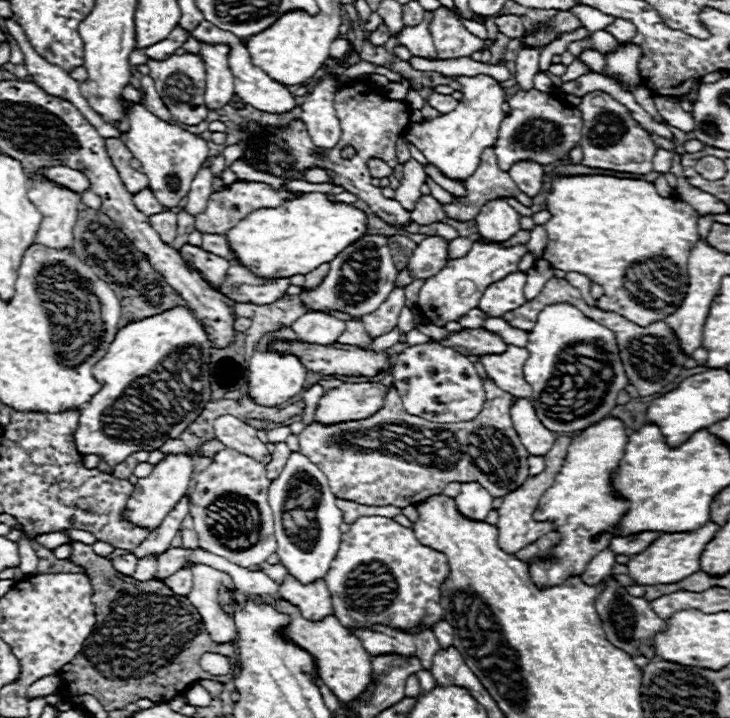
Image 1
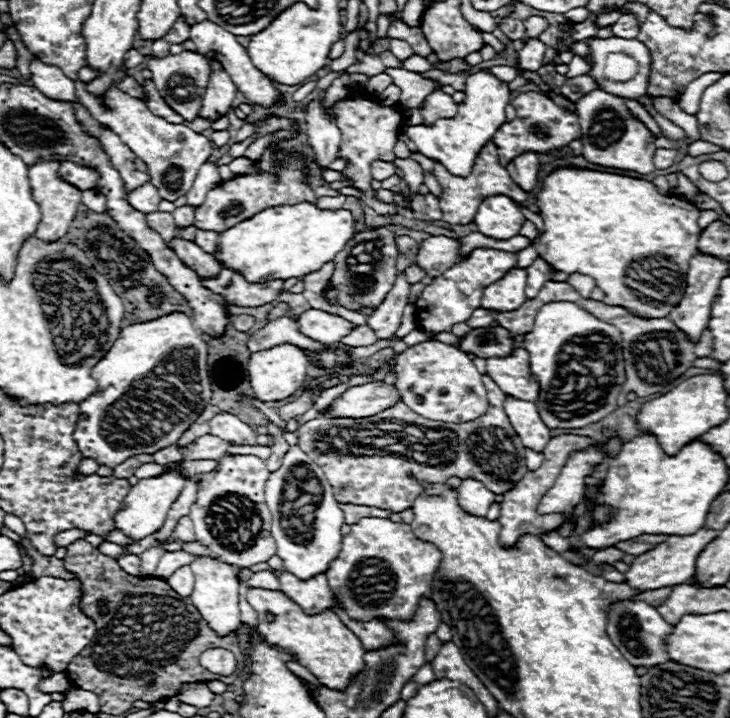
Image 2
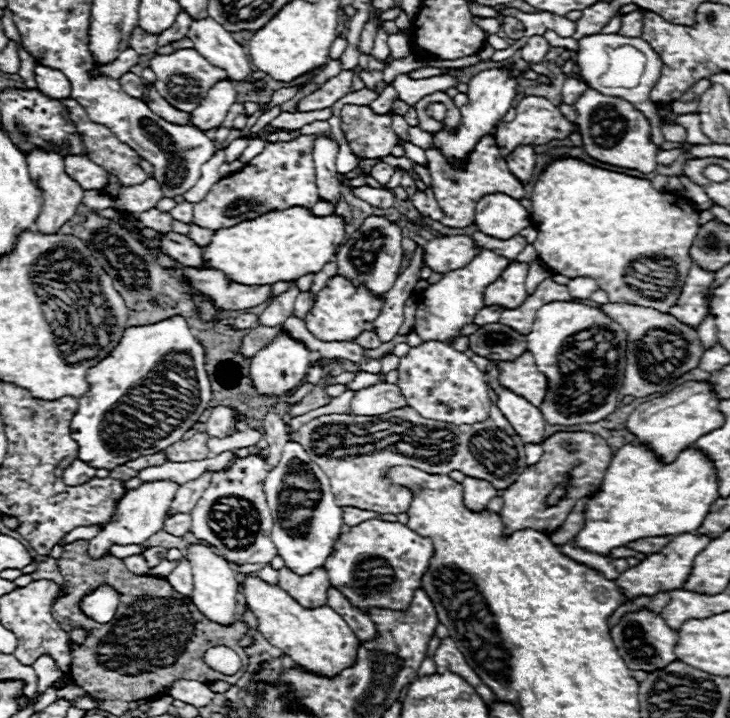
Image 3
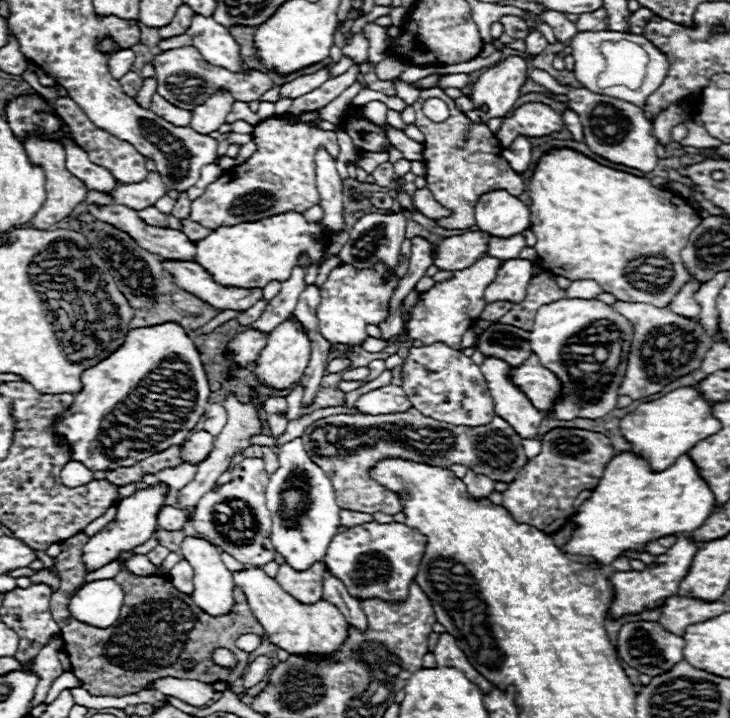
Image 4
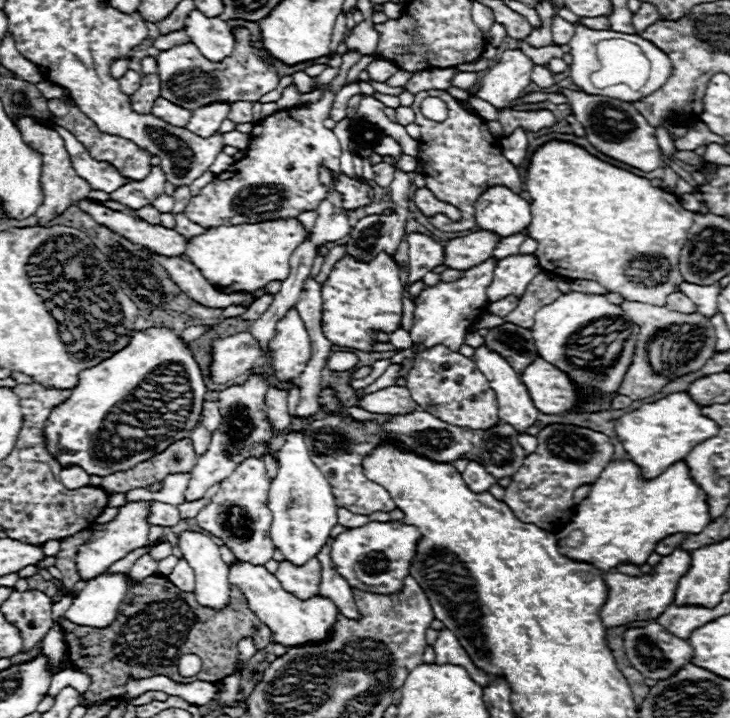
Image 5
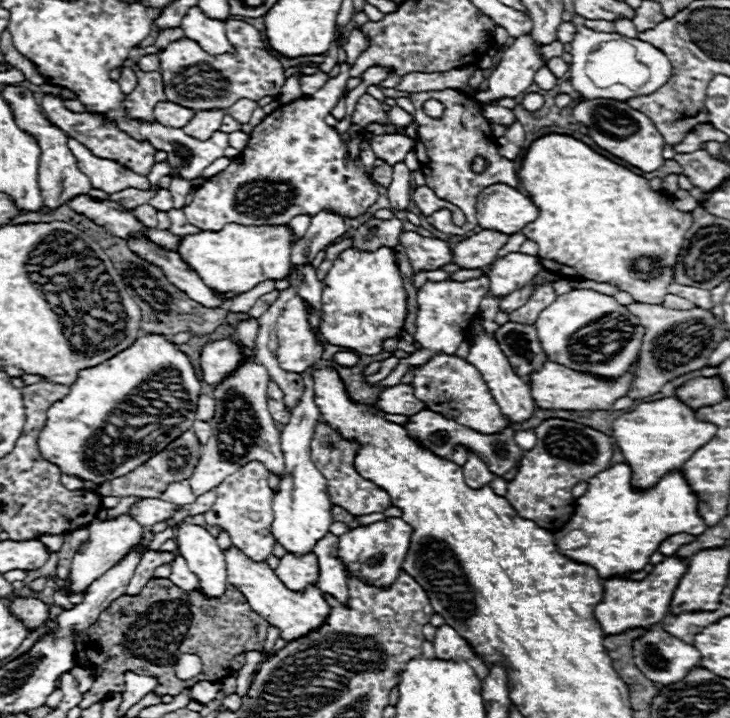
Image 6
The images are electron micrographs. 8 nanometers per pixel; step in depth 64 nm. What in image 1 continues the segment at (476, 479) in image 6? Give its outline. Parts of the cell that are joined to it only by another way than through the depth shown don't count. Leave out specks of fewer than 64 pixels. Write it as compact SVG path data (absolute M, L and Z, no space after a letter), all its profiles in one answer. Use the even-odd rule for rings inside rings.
M466 482L460 486L460 494L454 502L462 516L472 518L476 522L484 522L484 518L492 510L492 500L494 498L478 482Z

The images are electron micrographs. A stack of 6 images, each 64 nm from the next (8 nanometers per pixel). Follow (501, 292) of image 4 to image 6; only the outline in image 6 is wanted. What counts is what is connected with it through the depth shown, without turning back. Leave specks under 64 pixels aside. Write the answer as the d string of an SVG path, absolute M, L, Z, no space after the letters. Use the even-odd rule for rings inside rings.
M512 252L504 258L498 258L490 266L490 294L496 298L508 296L514 290L520 290L530 282L542 268L538 256L526 256Z

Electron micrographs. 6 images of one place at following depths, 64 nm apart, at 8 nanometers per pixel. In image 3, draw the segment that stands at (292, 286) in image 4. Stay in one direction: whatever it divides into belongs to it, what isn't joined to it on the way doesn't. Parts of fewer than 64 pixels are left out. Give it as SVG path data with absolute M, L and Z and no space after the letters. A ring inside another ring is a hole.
M294 284L288 292L276 296L276 298L270 302L270 306L260 314L260 324L262 324L262 326L282 324L282 322L292 314L292 310L294 310L294 300L296 300L298 294L300 294L300 292L298 292L298 288L296 288L296 284Z

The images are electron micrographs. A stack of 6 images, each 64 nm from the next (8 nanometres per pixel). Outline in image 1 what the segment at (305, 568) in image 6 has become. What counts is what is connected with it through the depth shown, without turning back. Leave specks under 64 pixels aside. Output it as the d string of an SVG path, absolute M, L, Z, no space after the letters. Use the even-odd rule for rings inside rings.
M286 578L286 582L280 584L278 596L296 606L304 618L308 620L322 620L332 614L332 602L330 602L330 592L324 584L324 580L312 582L312 584L302 584L296 578Z

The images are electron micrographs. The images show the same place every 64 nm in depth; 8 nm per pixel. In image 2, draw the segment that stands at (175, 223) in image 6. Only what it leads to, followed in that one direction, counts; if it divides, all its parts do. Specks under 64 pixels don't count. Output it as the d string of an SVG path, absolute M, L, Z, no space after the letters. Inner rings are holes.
M196 230L196 244L206 250L206 252L214 252L216 244L218 244L218 234L216 232L208 232L208 230Z

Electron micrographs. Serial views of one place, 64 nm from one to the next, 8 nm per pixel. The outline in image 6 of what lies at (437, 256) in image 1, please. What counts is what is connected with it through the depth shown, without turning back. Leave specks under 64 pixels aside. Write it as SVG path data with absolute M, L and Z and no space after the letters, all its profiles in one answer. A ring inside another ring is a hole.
M482 230L462 242L452 244L452 264L460 268L482 268L498 258L498 250L506 244L508 234Z

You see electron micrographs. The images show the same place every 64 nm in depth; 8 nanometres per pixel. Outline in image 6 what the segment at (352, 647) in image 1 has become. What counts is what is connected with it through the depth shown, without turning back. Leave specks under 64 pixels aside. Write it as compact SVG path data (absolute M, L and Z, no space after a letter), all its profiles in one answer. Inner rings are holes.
M234 546L226 552L226 566L228 582L242 590L250 608L266 622L270 622L270 626L276 626L280 630L280 638L286 642L308 636L310 632L318 630L330 616L330 604L324 600L322 592L316 590L316 586L306 588L306 592L292 592L278 580L278 576L266 562L252 562Z

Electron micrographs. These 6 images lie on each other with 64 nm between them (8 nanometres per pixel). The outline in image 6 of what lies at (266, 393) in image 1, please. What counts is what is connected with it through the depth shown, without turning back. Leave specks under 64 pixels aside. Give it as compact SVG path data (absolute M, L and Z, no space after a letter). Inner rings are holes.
M292 298L276 324L278 364L286 372L304 372L322 358L322 344L308 326L308 310L302 298Z

